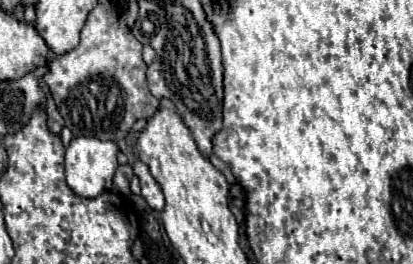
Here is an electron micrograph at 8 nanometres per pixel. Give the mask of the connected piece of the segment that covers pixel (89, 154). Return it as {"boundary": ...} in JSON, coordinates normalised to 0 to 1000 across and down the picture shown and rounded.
{"boundary":[[[179,519],[160,564],[160,693],[165,708],[208,754],[237,746],[271,716],[271,670],[286,633],[286,557],[271,534],[242,534],[232,519]]]}

